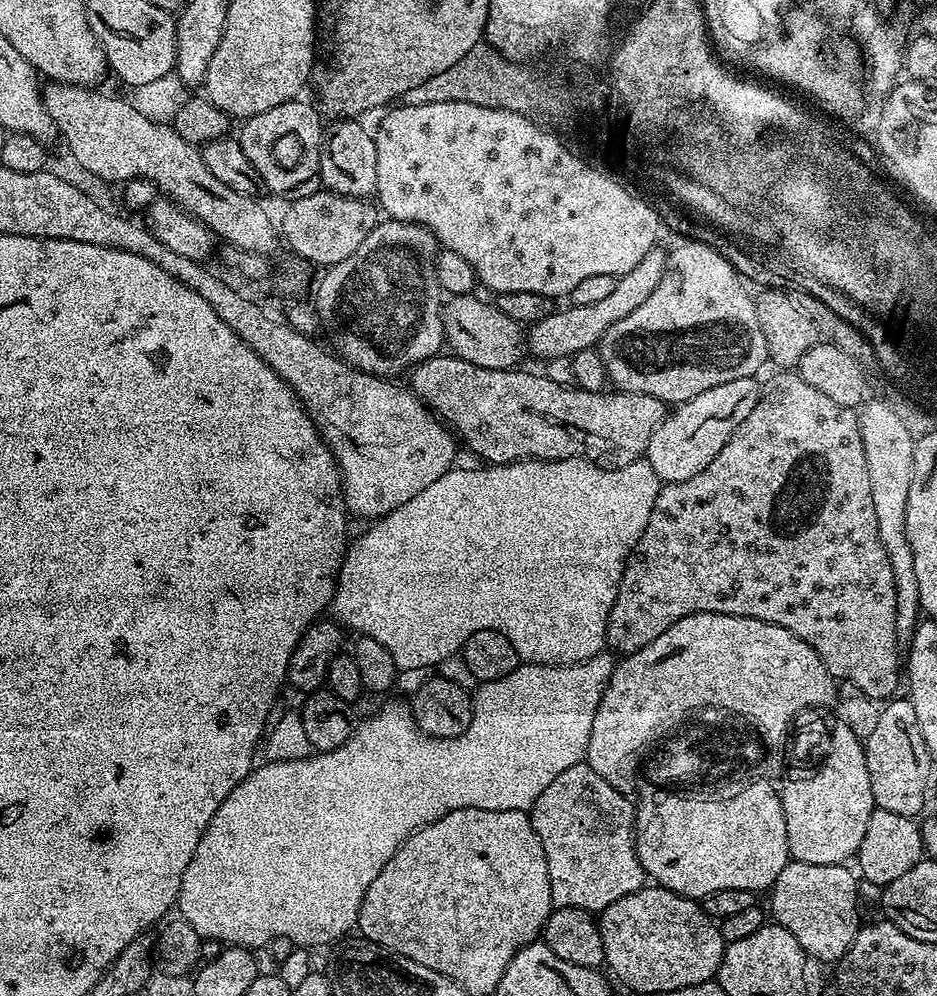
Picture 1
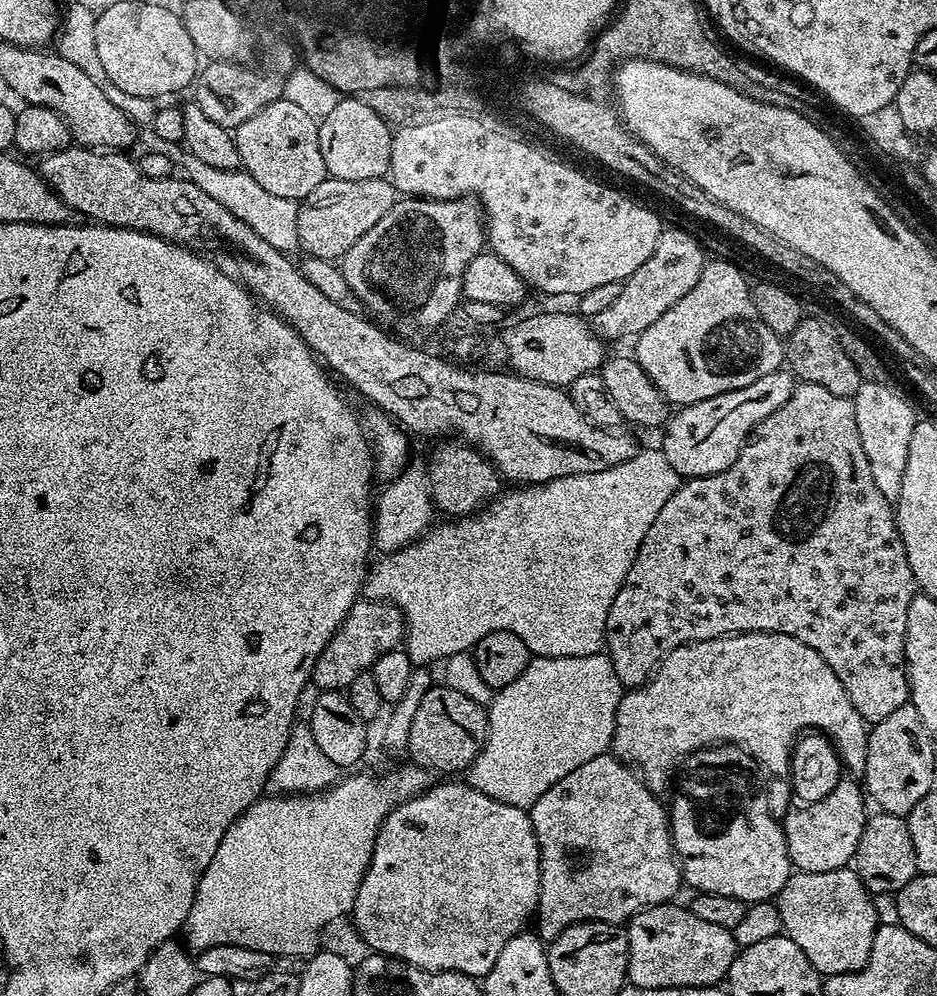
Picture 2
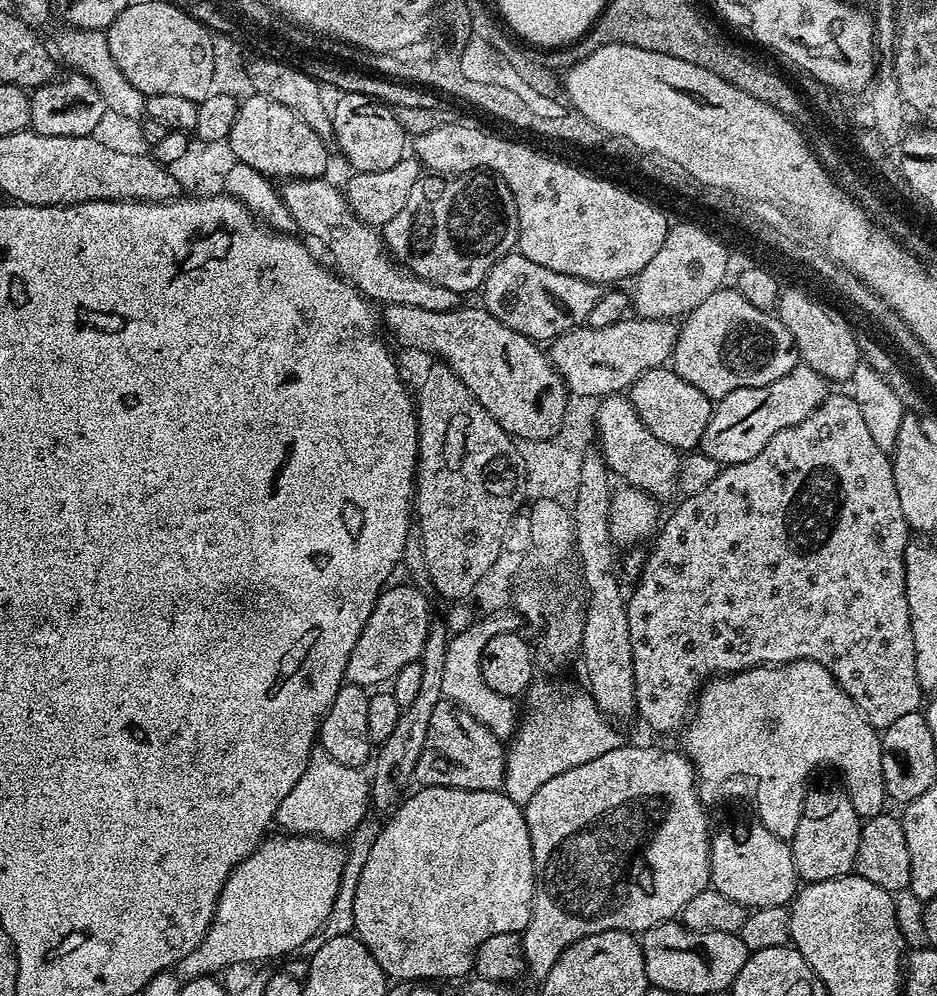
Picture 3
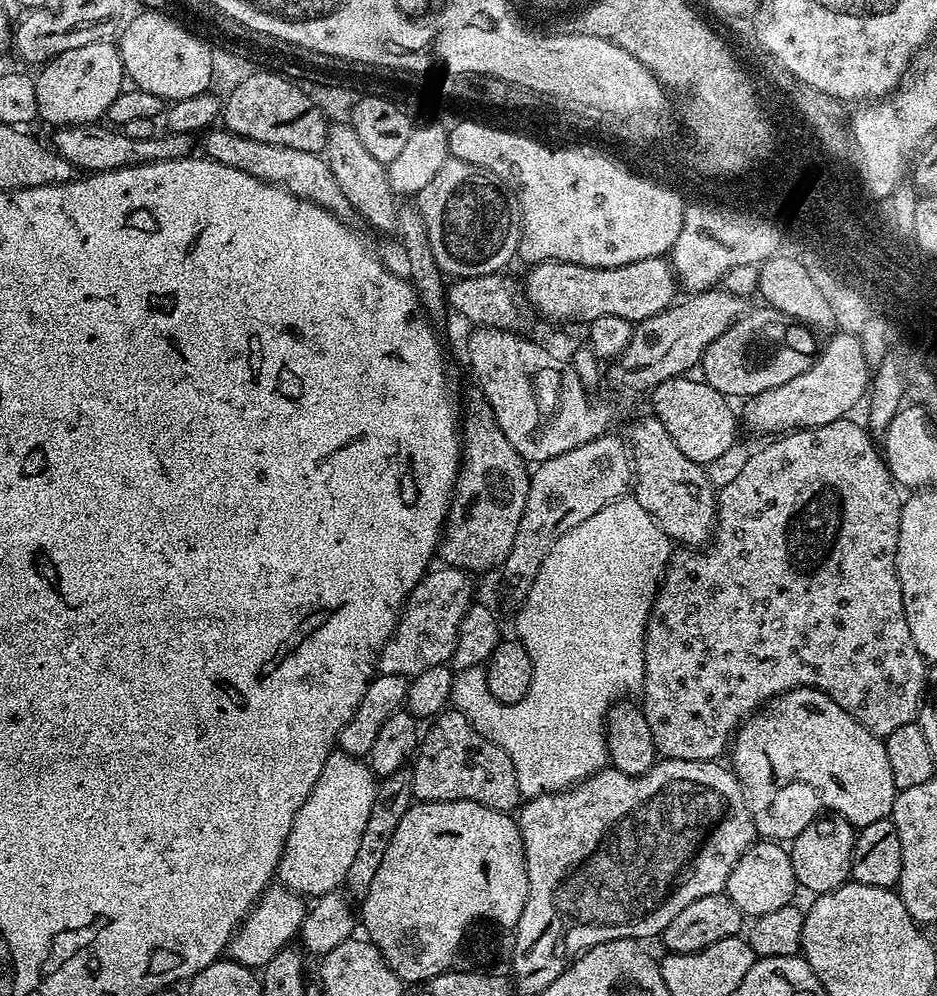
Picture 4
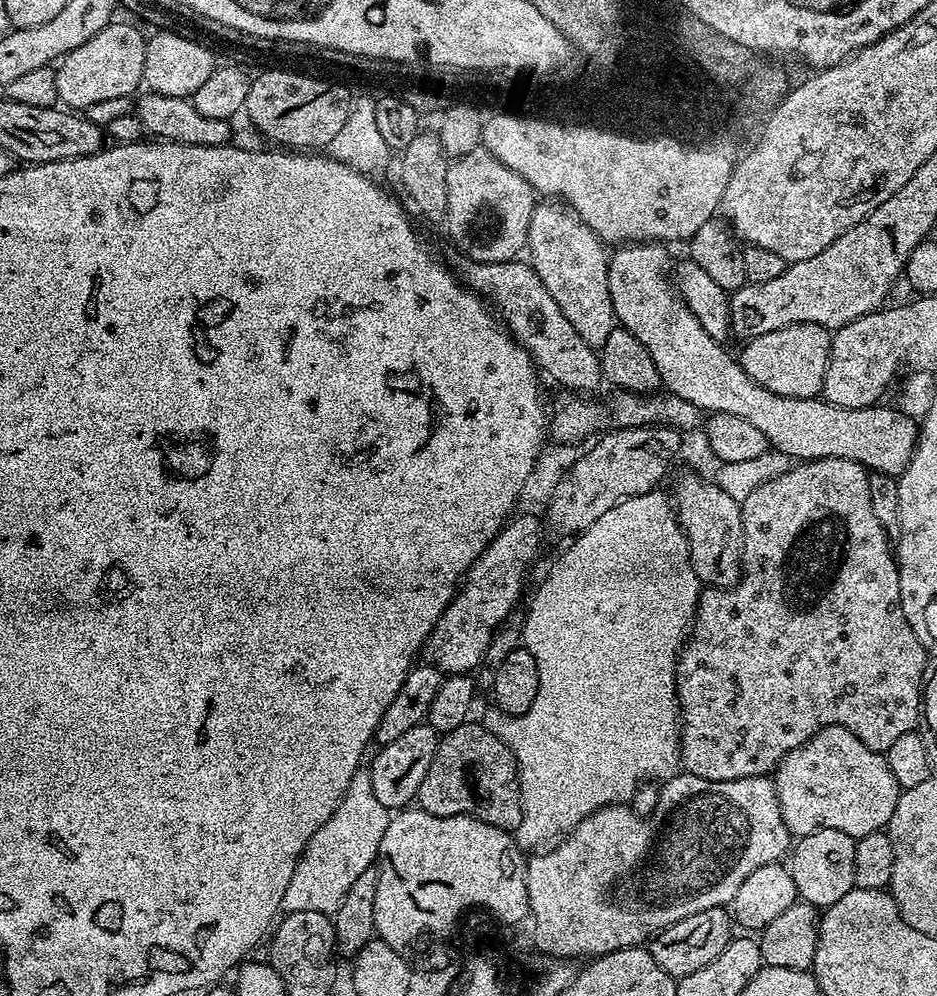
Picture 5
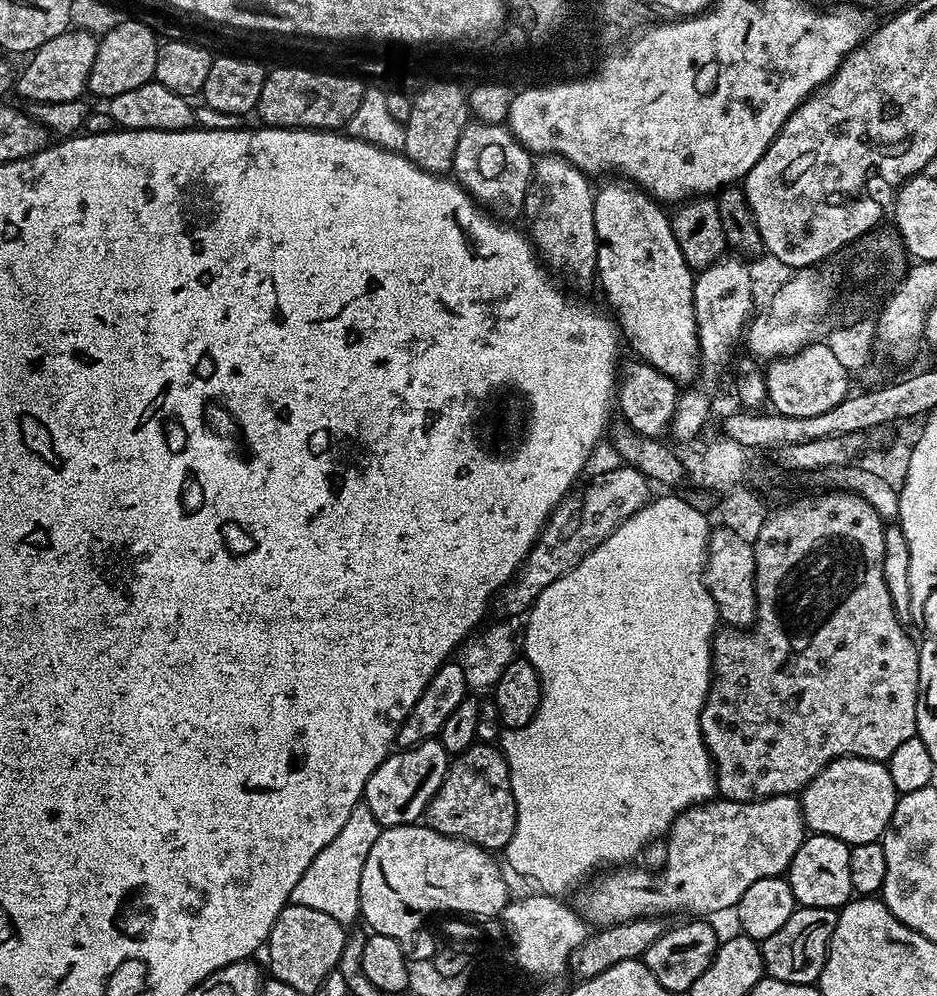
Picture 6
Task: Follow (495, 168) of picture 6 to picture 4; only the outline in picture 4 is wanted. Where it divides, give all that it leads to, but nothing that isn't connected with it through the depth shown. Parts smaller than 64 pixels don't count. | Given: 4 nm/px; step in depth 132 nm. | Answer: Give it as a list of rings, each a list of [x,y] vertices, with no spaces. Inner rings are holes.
[[[450,158],[442,166],[442,170],[438,170],[434,178],[430,178],[430,183],[422,186],[422,190],[416,193],[414,207],[425,223],[434,262],[445,277],[469,279],[472,276],[503,273],[512,256],[514,260],[519,253],[520,231],[524,229],[524,222],[520,219],[520,204],[516,200],[516,193],[505,187],[485,168]]]

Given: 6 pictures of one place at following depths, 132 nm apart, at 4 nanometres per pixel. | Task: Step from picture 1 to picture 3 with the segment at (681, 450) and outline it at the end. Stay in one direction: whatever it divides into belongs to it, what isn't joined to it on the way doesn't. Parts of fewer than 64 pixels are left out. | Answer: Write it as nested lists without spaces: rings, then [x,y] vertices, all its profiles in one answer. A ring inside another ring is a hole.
[[[797,363],[796,368],[790,370],[790,374],[778,378],[778,382],[770,382],[757,388],[734,390],[734,394],[726,394],[721,400],[715,401],[712,417],[709,418],[709,424],[698,445],[699,451],[717,460],[721,466],[746,462],[746,458],[754,458],[754,454],[762,451],[762,446],[766,446],[766,442],[770,442],[770,438],[774,438],[778,430],[792,428],[805,420],[829,395],[829,381],[824,380],[818,370],[810,370],[810,366],[801,363]]]

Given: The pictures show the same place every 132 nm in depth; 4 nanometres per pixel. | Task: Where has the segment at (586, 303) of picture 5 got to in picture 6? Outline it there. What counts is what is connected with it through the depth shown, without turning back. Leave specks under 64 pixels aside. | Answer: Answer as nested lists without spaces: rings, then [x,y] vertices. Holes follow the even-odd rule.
[[[541,155],[533,165],[522,213],[530,224],[531,239],[543,261],[551,269],[556,268],[576,280],[593,279],[596,273],[595,189],[589,180],[587,173],[564,156]]]

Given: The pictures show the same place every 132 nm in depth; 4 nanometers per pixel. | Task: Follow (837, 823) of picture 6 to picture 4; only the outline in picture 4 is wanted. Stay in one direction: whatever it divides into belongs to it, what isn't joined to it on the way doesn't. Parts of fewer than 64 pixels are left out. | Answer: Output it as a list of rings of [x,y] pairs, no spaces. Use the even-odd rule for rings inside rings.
[[[795,688],[789,692],[783,692],[781,696],[774,697],[759,710],[753,712],[737,728],[736,735],[730,745],[731,756],[730,767],[736,773],[736,777],[740,779],[744,796],[748,799],[748,809],[756,827],[757,837],[765,840],[773,842],[791,842],[796,840],[798,834],[802,834],[802,830],[806,830],[806,826],[810,826],[815,820],[819,820],[825,814],[835,814],[844,817],[845,820],[852,823],[853,829],[856,830],[870,826],[870,822],[887,820],[892,815],[894,798],[898,789],[894,782],[894,774],[890,771],[890,758],[886,758],[884,740],[873,734],[870,730],[866,730],[866,726],[862,726],[862,722],[858,722],[846,709],[838,706],[838,702],[834,702],[834,698],[830,698],[826,693],[817,688]]]

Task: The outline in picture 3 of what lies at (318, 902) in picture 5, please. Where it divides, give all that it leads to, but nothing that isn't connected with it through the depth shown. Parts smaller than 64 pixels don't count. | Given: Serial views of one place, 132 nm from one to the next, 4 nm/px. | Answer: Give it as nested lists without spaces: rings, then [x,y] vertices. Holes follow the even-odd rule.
[[[313,755],[306,770],[302,770],[302,778],[294,782],[294,790],[282,798],[282,806],[276,811],[275,827],[289,836],[343,841],[370,810],[370,780],[364,774],[361,769],[342,766],[342,762],[334,762],[329,756]]]

